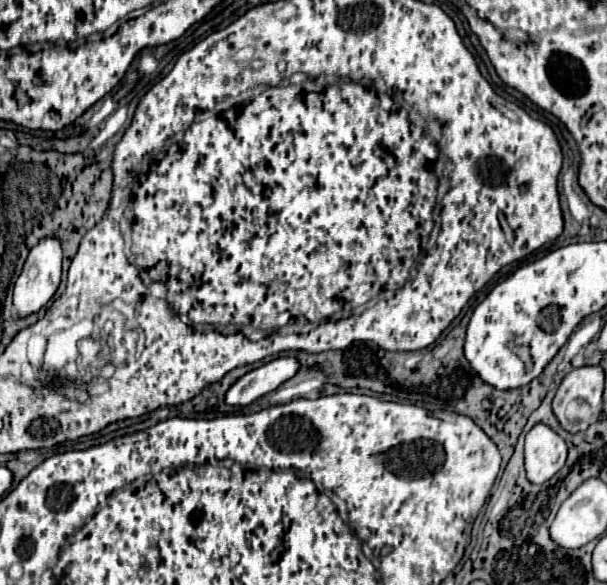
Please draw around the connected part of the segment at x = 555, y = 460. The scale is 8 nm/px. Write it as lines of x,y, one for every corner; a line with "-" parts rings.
536,423
526,435
526,475
540,485
566,463
566,441
544,423

